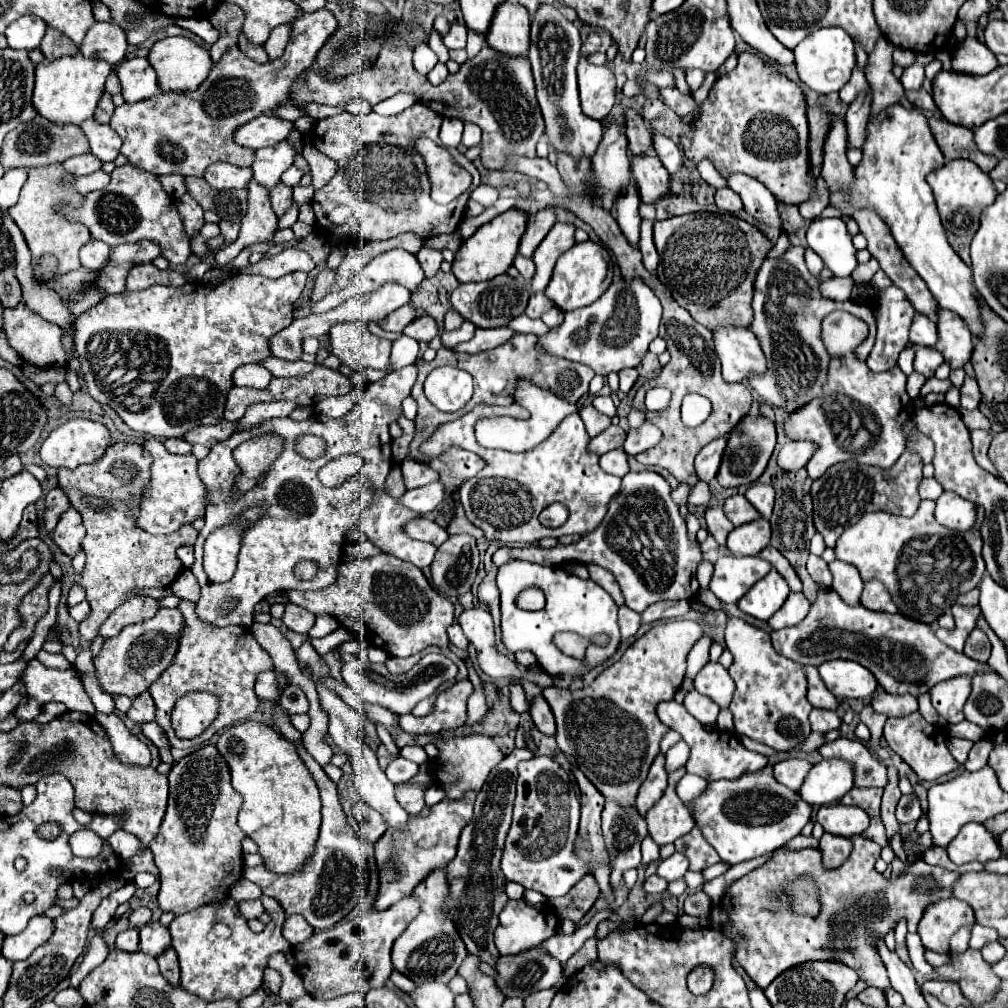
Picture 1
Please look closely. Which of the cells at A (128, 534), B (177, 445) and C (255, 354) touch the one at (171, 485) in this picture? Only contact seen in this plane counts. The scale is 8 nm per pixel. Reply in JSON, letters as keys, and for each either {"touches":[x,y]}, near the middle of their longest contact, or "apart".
{"A":{"touches":[140,501]},"B":{"touches":[173,452]},"C":{"touches":[152,437]}}

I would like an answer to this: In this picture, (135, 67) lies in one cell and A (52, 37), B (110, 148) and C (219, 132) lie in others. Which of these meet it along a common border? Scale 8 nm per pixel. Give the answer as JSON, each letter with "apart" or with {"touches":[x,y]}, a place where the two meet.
{"A":"apart","B":"apart","C":{"touches":[142,99]}}

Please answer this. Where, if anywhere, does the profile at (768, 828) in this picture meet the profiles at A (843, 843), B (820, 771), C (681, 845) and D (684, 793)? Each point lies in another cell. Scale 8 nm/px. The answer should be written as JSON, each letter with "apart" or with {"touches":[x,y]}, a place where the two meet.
{"A":"apart","B":{"touches":[802,799]},"C":{"touches":[708,843]},"D":{"touches":[698,793]}}

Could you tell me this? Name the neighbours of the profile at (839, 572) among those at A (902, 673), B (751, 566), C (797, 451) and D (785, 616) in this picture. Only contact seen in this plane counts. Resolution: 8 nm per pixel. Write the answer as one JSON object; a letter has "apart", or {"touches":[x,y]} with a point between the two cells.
{"A":{"touches":[842,598]},"B":"apart","C":"apart","D":"apart"}

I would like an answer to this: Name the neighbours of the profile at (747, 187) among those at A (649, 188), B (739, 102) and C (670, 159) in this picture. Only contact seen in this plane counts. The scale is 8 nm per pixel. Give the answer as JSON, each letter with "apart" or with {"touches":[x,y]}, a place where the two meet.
{"A":"apart","B":{"touches":[756,180]},"C":"apart"}

